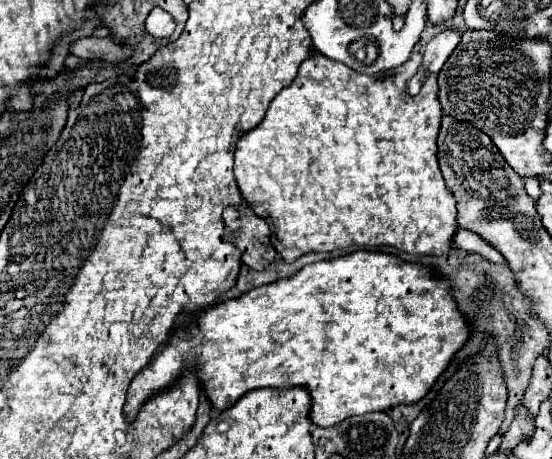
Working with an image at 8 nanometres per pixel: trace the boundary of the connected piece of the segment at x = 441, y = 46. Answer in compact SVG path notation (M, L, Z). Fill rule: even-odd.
M446 28L446 30L438 32L436 36L432 36L432 40L428 42L428 46L424 50L424 60L420 64L418 74L408 82L408 94L412 94L412 96L418 94L418 88L426 80L426 74L440 72L440 68L444 66L444 62L452 54L452 50L458 46L458 42L460 42L460 32L454 28Z

